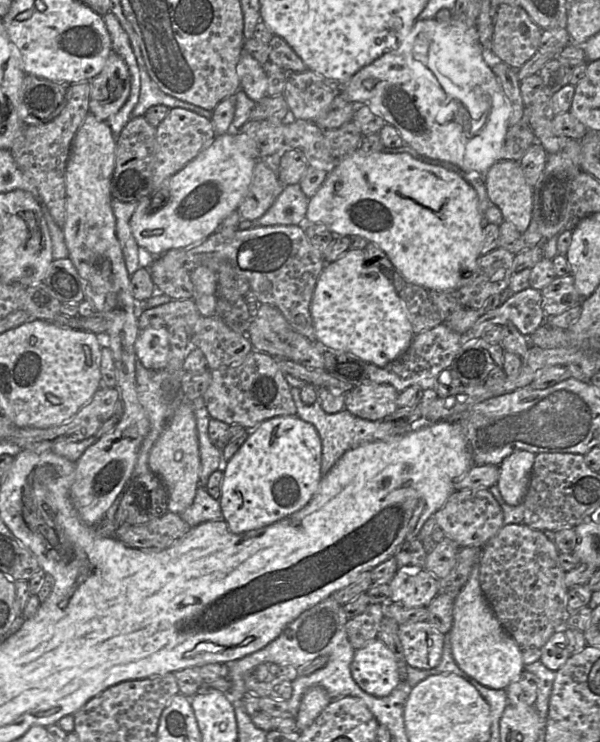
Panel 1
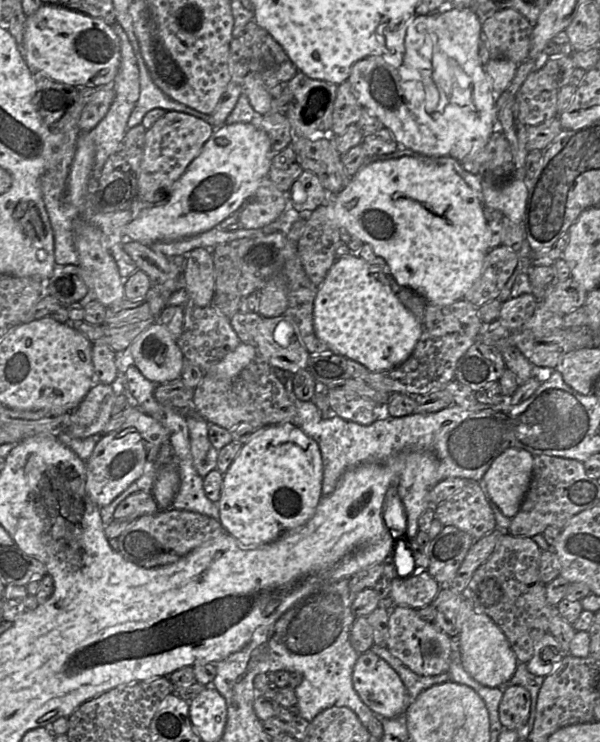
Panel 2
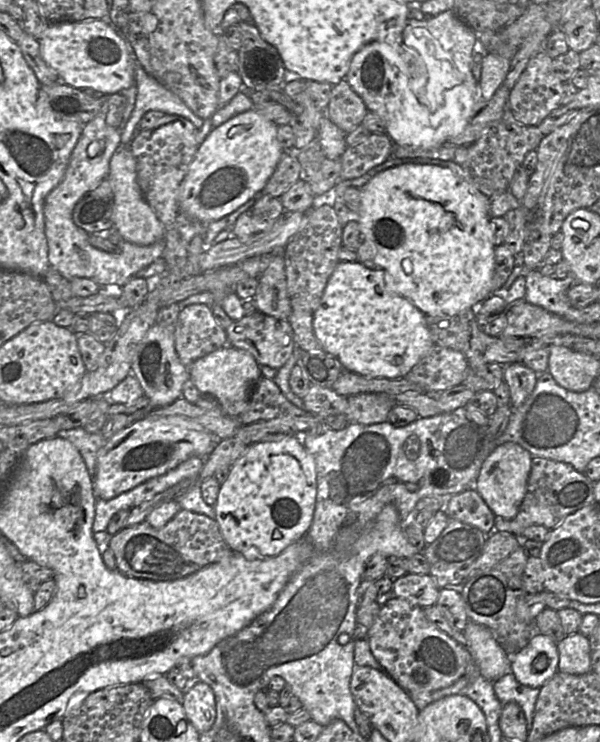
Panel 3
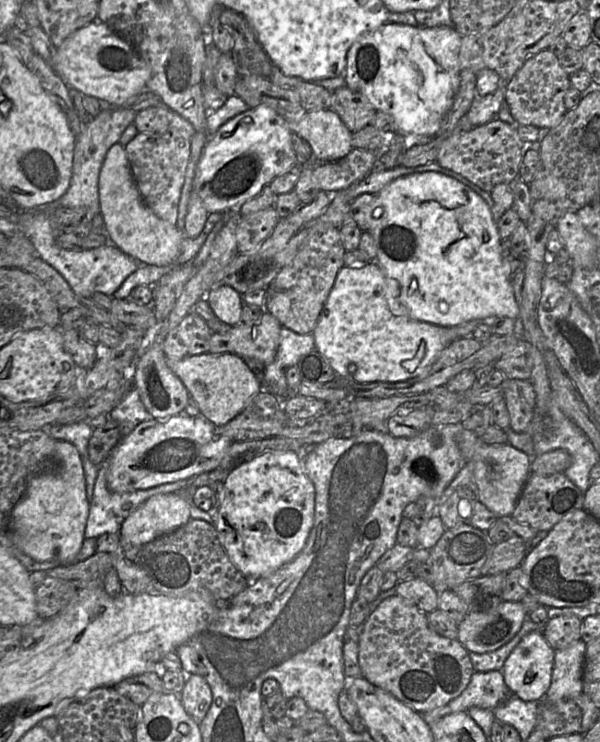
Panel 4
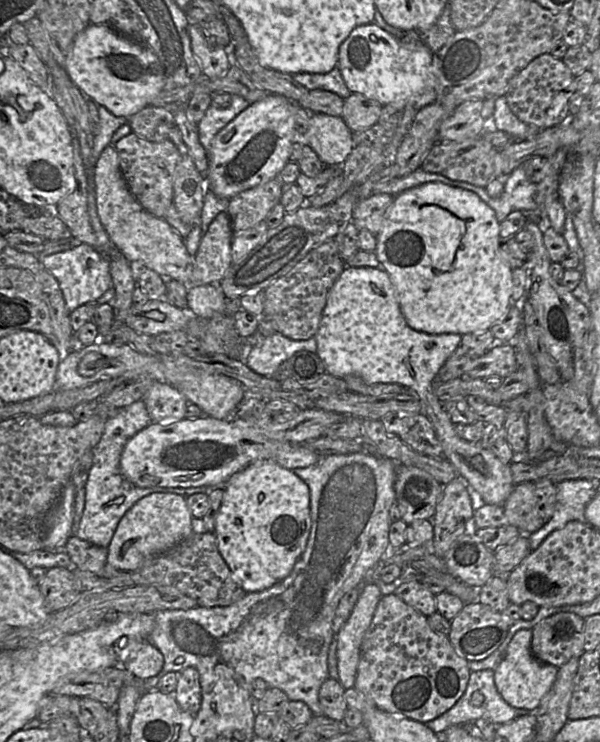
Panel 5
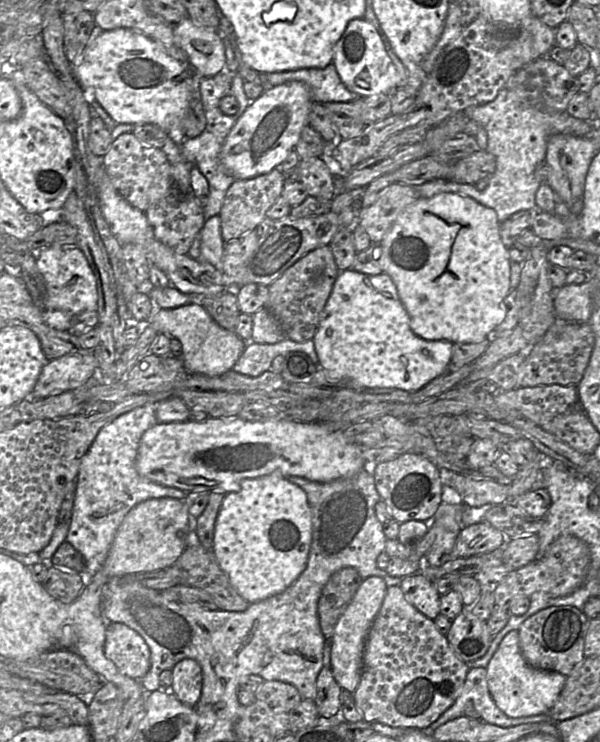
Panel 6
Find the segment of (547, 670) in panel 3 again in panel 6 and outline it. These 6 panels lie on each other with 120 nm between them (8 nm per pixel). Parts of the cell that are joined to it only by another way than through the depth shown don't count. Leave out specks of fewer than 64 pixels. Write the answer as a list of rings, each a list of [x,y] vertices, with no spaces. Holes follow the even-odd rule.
[[[517,630],[510,631],[505,635],[487,665],[486,671],[488,689],[492,699],[497,707],[505,715],[511,718],[548,714],[554,706],[566,682],[566,677],[564,675],[554,671],[536,669],[526,662],[519,648],[519,633]]]

